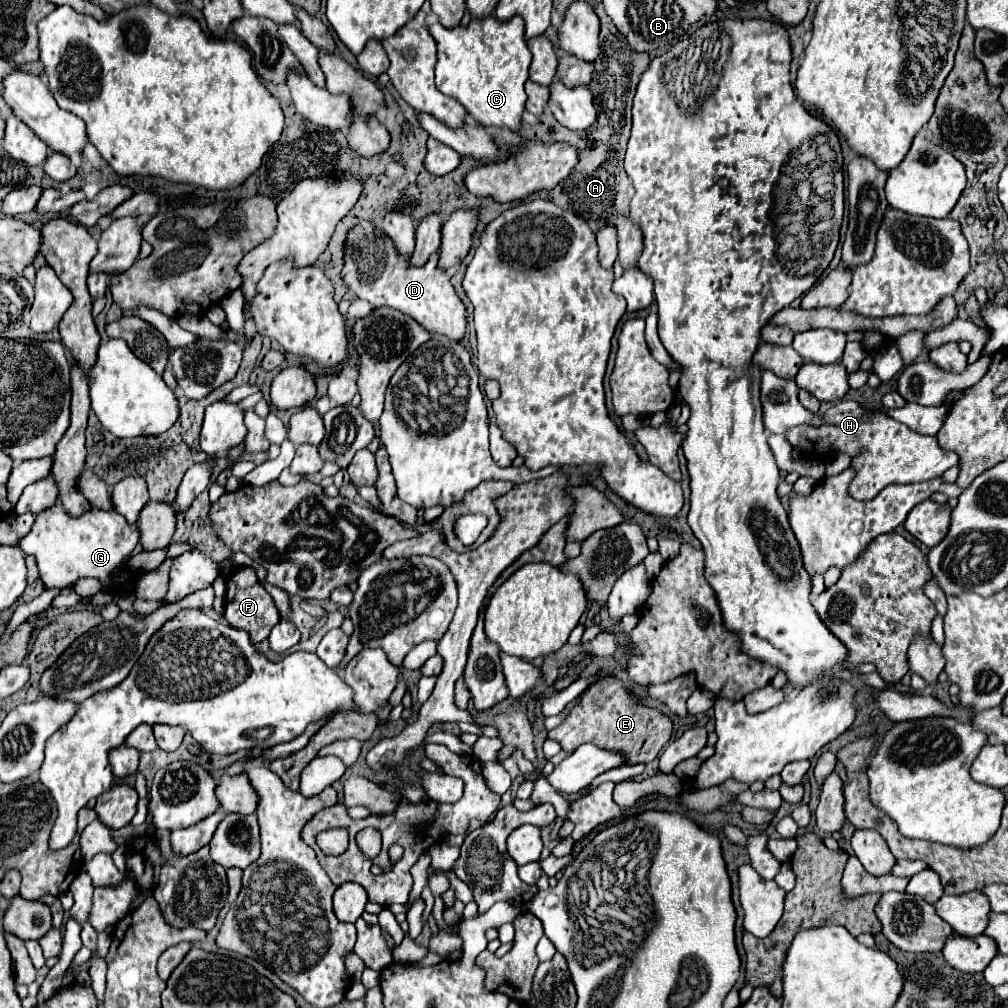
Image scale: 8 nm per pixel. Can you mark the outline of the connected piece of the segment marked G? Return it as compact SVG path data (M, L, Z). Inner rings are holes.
M57 504L45 510L45 518L37 516L33 530L19 540L19 548L25 554L33 554L37 558L39 574L47 588L71 586L81 576L99 578L111 586L117 584L123 588L133 588L135 578L129 570L125 570L125 558L137 542L137 524L127 524L121 514L91 508L79 518L71 518Z

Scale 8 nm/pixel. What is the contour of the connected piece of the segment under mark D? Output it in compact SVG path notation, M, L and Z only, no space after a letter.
M359 222L345 242L343 278L357 298L367 300L373 308L387 306L401 310L417 320L429 334L441 334L449 340L461 342L467 332L467 310L455 294L449 276L437 268L437 254L433 254L421 268L407 268L409 256L399 256L387 236L375 230L369 222Z

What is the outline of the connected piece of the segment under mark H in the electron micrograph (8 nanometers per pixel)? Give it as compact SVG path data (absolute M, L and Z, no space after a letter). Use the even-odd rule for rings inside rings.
M841 400L819 416L823 420L821 426L793 426L785 430L783 436L793 448L799 448L805 456L815 460L831 458L831 454L849 454L851 468L855 470L855 478L849 484L849 496L855 500L873 500L889 484L911 484L939 478L959 460L955 452L943 450L935 436L917 434L881 410L863 408L855 400Z

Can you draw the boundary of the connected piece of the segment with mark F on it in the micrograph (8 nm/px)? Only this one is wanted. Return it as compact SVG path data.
M241 566L225 580L227 592L225 592L225 614L223 618L229 622L229 626L249 632L251 642L259 644L269 636L269 630L279 622L279 612L273 604L271 594L265 590L265 586L257 580L257 572L251 566Z

